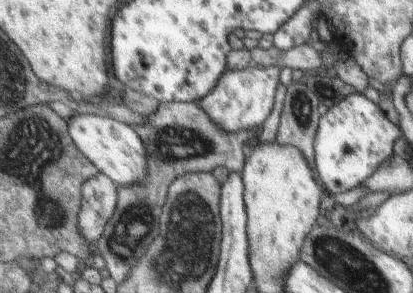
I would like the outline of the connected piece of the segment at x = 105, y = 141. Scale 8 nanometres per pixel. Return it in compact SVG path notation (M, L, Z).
M75 112L67 122L70 136L78 145L78 148L98 167L98 170L110 177L110 180L116 185L141 185L142 181L148 181L148 155L145 154L144 142L138 138L138 134L132 129L132 126L121 123L112 118L108 118L101 112Z

